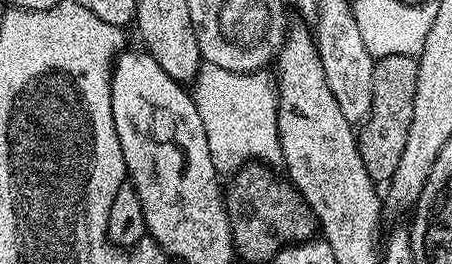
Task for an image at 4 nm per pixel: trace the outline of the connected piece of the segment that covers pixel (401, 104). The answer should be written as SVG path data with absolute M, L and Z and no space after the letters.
M391 55L380 58L373 66L373 109L360 126L356 139L363 167L367 167L367 175L371 175L375 183L388 183L399 168L407 131L411 131L416 86L417 61L413 57Z

